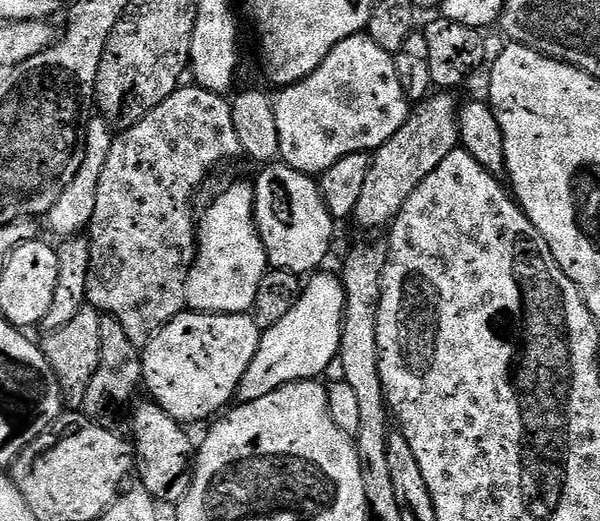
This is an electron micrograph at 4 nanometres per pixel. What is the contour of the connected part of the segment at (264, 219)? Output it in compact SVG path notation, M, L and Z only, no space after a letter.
M273 162L254 180L256 229L273 269L297 274L312 274L321 267L332 248L334 221L326 210L319 183L305 172Z

